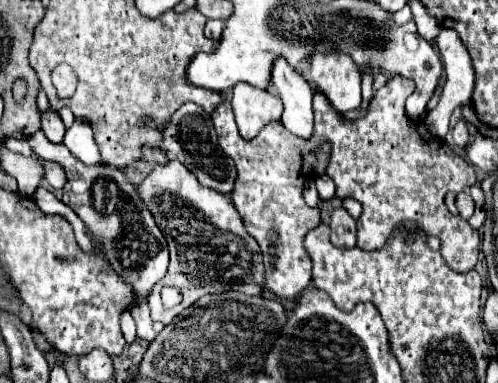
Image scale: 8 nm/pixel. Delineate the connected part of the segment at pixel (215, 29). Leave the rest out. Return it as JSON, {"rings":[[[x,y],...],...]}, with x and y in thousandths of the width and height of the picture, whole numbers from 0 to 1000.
{"rings":[[[430,50],[418,52],[410,70],[410,89],[416,99],[440,107],[450,78],[450,55]]]}

